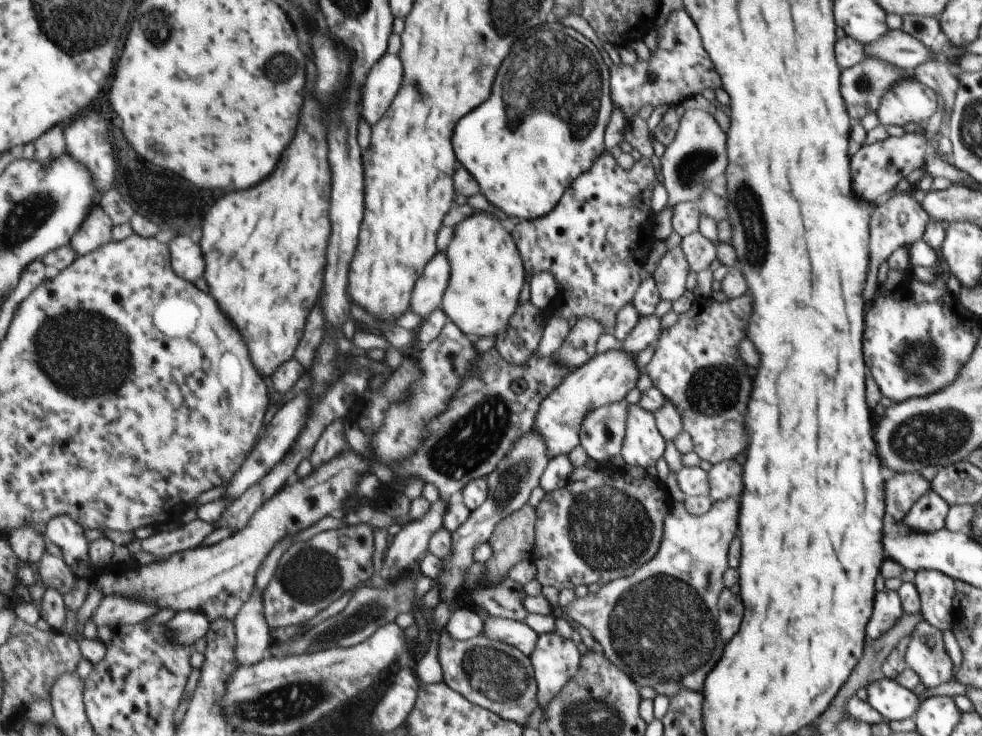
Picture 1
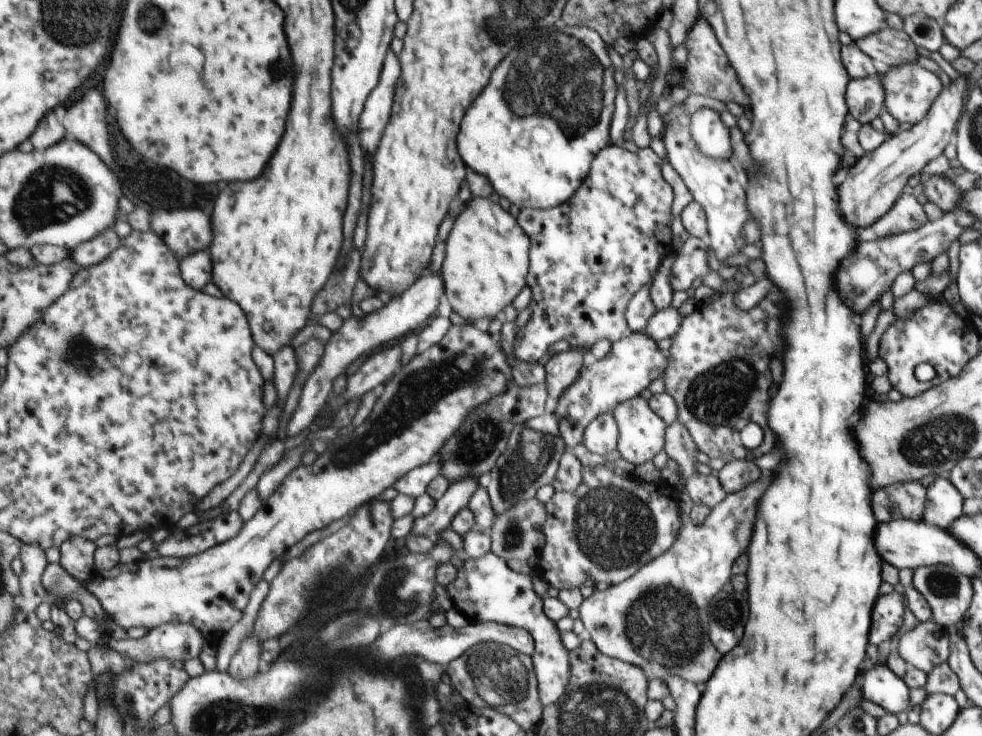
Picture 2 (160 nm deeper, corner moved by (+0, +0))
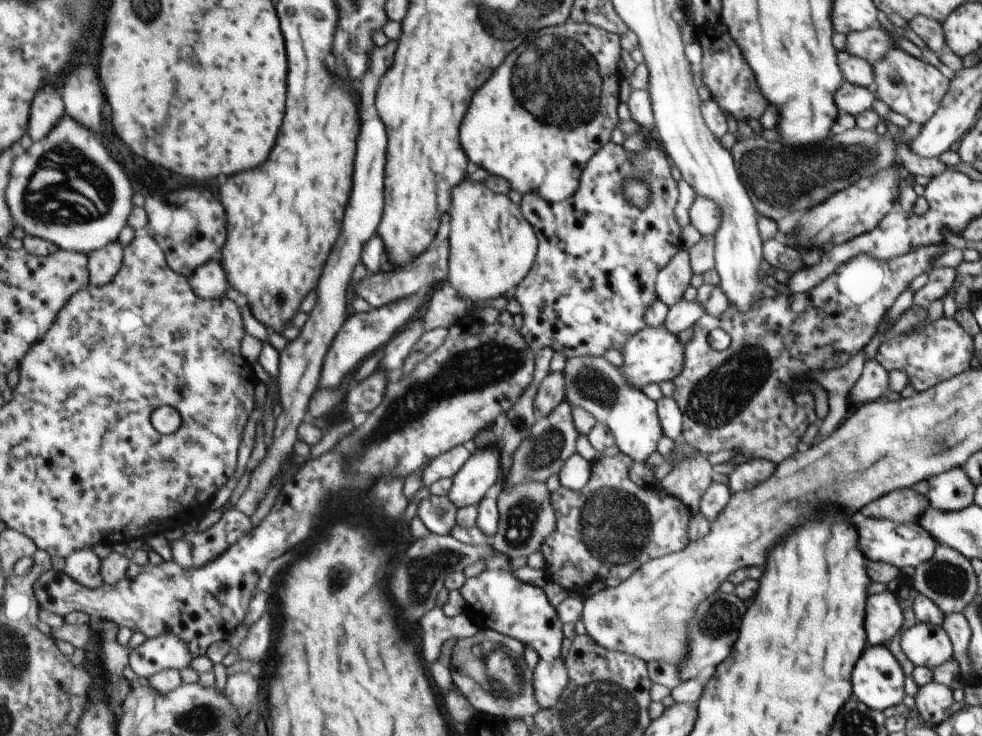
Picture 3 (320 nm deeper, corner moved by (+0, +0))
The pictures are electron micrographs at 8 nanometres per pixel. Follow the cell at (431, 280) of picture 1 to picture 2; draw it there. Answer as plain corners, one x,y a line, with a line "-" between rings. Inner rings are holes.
441,272
425,274
425,276
421,276
417,282
413,283
409,290
402,292
398,298
393,297
393,300
385,306
385,316
383,316
383,308
381,308
381,310
377,310
373,314
365,314
361,318
353,316
353,318
345,320
341,330
337,330
333,334
333,338
327,342
325,356
323,356
319,368
311,376
308,376
300,398
301,402
299,402
297,410
287,424
287,436
307,432
307,428
313,426
315,416
323,410
323,406
327,404
327,400
329,400
329,396
333,392
331,384
343,372
347,372
347,368
355,360
359,360
367,352
377,350
385,342
399,340
407,332
420,332
437,315
437,308
441,304
443,294
446,294
446,286
-
395,300
399,300
399,302
395,302

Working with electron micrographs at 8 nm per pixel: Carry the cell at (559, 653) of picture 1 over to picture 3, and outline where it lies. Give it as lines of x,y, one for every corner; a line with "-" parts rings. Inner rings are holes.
498,552
498,556
485,561
485,570
469,578
459,590
465,598
464,614
483,631
494,629
536,651
538,660
534,673
534,696
539,709
552,709
568,686
564,662
560,658
560,645
564,639
562,622
556,610
549,604
541,589
521,582
511,571
509,558

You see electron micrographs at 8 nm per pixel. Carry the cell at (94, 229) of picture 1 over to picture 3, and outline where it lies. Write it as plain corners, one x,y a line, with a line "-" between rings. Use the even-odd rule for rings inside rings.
120,241
111,243
88,256
88,270
91,287
109,284
121,270
124,263
124,246

